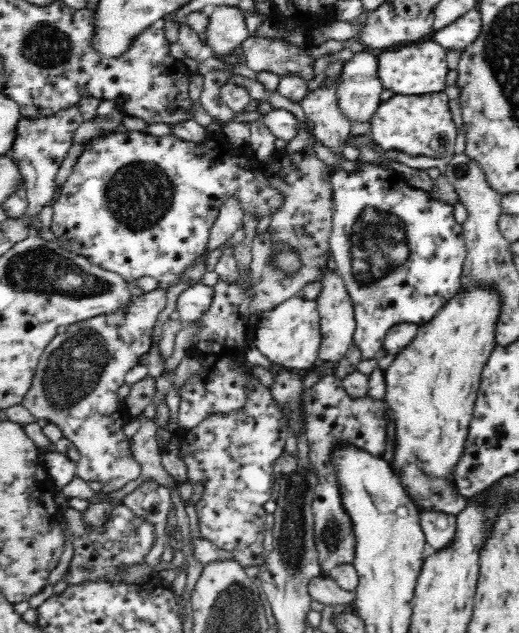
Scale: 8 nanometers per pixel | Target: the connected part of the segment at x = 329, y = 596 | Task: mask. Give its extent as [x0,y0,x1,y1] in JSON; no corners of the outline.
[307,574,356,605]

